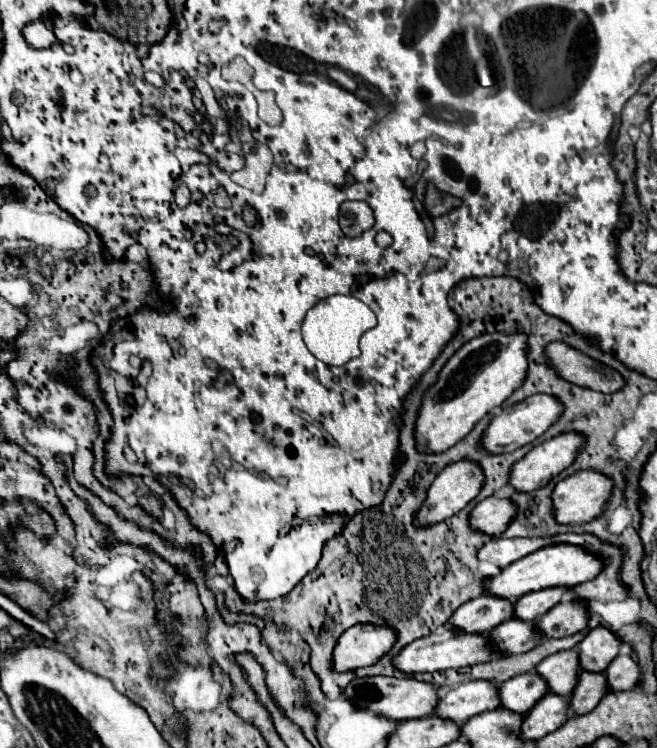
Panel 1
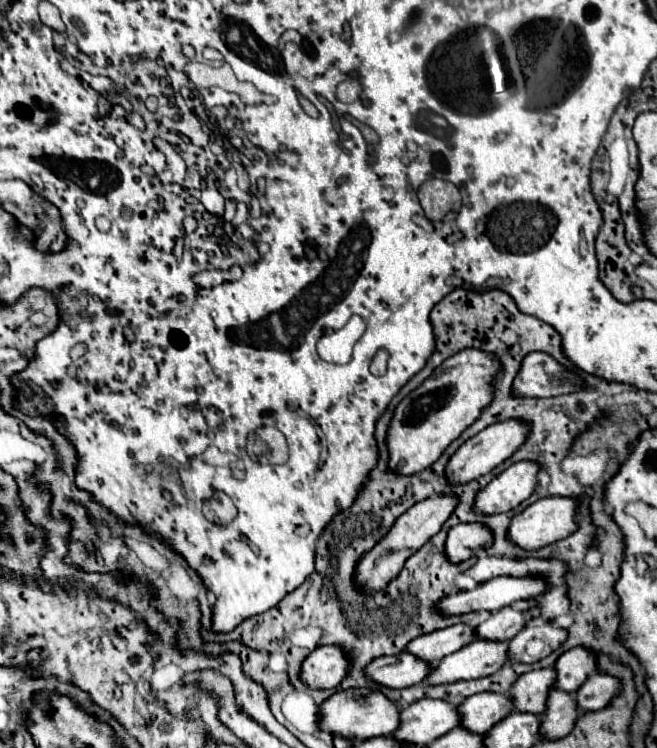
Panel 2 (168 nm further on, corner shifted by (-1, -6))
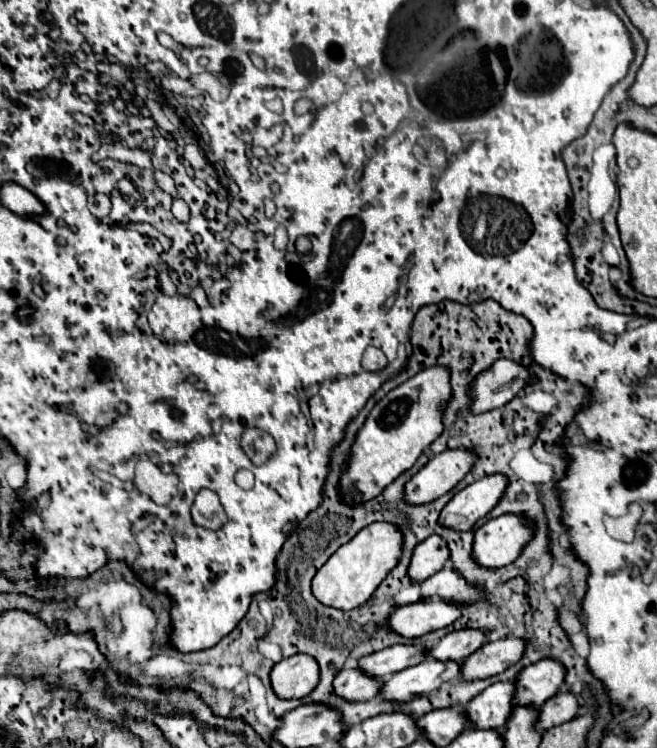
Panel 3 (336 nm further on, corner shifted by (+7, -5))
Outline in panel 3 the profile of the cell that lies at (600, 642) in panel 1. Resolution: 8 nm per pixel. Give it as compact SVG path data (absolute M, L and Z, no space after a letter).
M537 661L523 667L515 677L515 707L541 707L549 697L553 697L565 681L565 669L557 661Z

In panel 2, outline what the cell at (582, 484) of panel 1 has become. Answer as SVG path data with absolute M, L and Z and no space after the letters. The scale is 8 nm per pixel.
M547 496L539 498L535 504L525 508L521 514L517 514L509 526L509 538L519 544L525 550L537 550L541 546L547 546L551 542L563 540L571 536L579 526L577 526L577 506L579 500L571 496Z

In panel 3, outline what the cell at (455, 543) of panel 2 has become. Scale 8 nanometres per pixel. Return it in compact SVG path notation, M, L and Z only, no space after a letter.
M427 537L413 549L407 575L411 581L421 583L433 573L441 571L447 561L449 561L449 549L445 541L441 541L441 537Z

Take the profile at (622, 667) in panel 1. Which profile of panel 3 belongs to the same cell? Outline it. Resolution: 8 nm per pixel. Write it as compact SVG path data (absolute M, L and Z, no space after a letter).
M561 691L561 693L553 695L551 699L547 699L539 707L535 729L537 731L547 731L555 725L571 721L575 717L575 713L577 713L577 701L573 701L573 693Z

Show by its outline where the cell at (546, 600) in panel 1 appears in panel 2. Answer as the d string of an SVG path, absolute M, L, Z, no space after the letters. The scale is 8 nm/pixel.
M507 606L495 612L491 618L487 618L483 624L479 624L477 636L489 640L511 640L525 628L529 620L531 614L527 610L517 610Z

